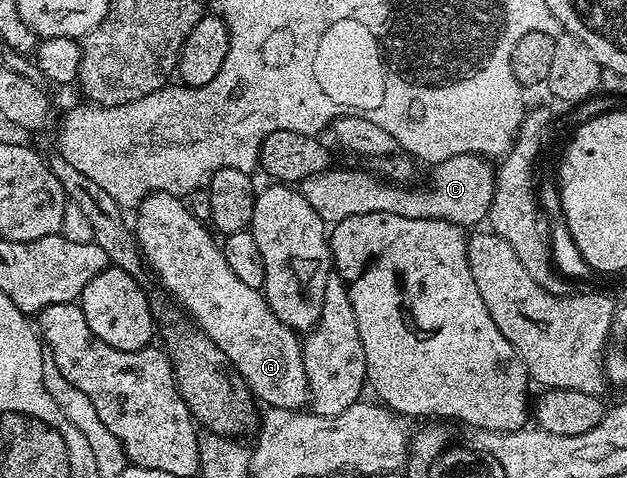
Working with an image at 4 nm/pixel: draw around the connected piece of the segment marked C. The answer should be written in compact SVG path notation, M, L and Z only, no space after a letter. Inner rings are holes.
M455 155L431 168L432 176L425 187L394 183L376 173L371 175L368 171L337 166L306 177L299 183L298 190L325 225L341 223L346 217L362 217L362 213L394 213L394 217L444 219L461 229L472 229L487 220L494 201L496 172L493 164L488 163L491 162L482 155Z

